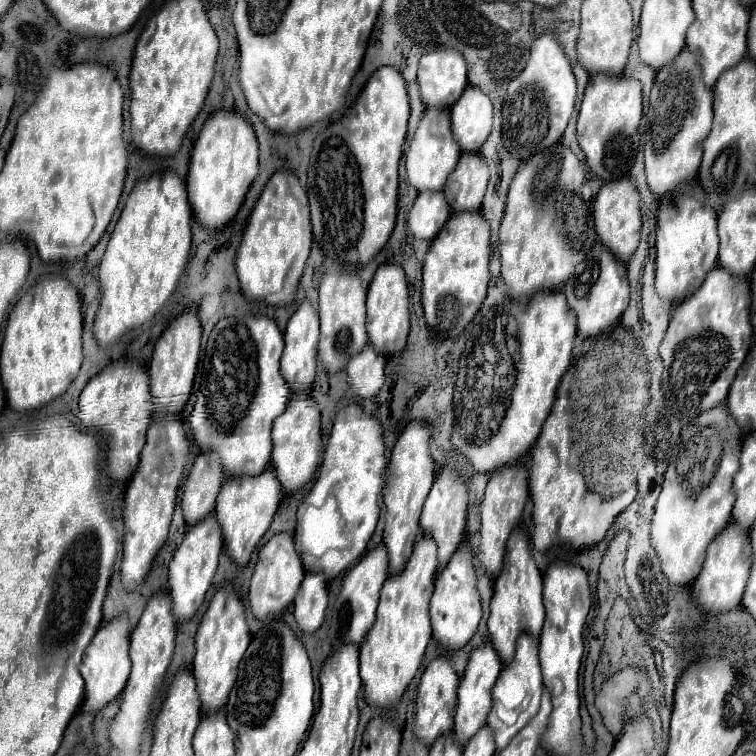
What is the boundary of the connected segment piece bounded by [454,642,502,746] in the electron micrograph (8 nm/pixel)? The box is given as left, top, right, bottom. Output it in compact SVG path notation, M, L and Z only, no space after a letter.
M490 642L472 652L464 678L458 686L458 710L454 716L454 738L456 742L460 742L460 746L466 746L468 740L486 724L488 712L492 710L492 688L500 676L500 670L502 670L502 662L496 650L490 646Z

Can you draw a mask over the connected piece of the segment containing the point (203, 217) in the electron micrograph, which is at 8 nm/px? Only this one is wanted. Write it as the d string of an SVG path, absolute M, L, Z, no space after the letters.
M214 112L194 142L188 166L188 200L196 220L210 230L224 228L240 210L244 196L256 176L258 140L252 126L238 112Z

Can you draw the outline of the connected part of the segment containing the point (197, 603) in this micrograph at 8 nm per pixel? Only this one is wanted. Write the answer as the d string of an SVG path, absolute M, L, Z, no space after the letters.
M210 514L204 522L190 526L182 544L178 546L170 568L168 568L168 582L170 582L170 598L172 598L172 612L176 614L178 622L190 620L198 608L202 606L208 588L212 586L212 578L218 568L218 558L222 552L222 532L216 516Z

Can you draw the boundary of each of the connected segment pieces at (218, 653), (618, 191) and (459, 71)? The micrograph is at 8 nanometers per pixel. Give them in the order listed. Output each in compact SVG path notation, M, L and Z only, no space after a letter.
M224 584L210 600L208 610L202 616L202 622L196 632L196 656L194 656L192 674L196 678L196 690L202 702L202 712L214 714L226 706L228 694L236 682L238 664L248 644L250 644L250 632L248 632L242 600L230 584Z
M612 180L604 184L594 200L594 224L596 224L596 234L600 236L602 244L620 258L620 262L626 262L638 242L640 242L640 230L642 230L642 216L640 216L640 196L636 186L628 180Z
M454 48L424 54L418 66L418 84L426 106L452 108L468 86L462 54Z

